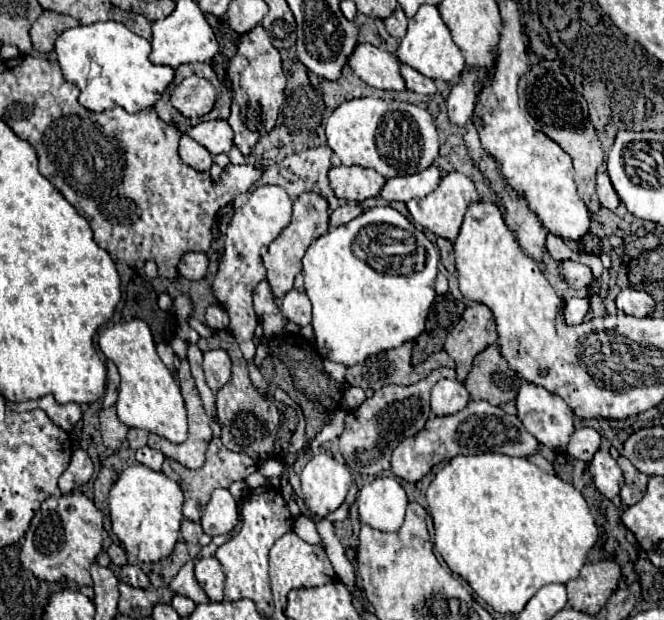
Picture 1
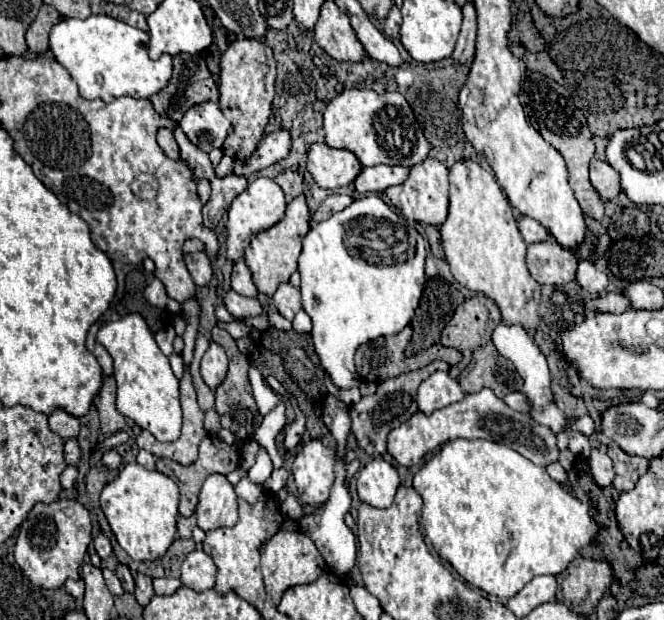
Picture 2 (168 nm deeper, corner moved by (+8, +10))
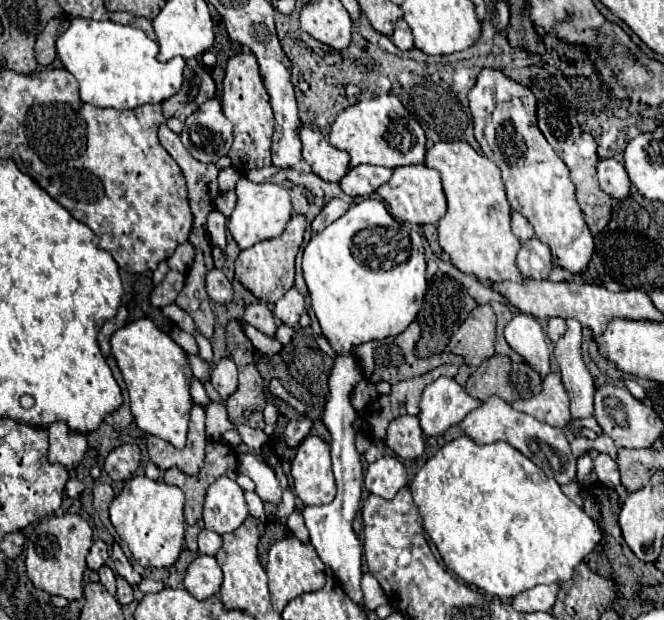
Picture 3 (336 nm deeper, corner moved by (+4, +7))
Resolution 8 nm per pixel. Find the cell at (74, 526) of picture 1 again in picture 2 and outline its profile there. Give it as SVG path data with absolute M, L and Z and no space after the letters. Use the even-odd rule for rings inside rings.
M59 499L49 505L37 503L19 527L15 543L15 561L25 577L39 587L59 589L67 579L79 579L83 557L91 543L89 511L71 499Z

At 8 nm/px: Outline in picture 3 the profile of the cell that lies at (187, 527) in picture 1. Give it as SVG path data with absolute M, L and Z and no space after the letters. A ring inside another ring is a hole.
M197 520L193 526L187 528L185 532L185 546L193 552L197 552L197 534L203 530L203 520Z

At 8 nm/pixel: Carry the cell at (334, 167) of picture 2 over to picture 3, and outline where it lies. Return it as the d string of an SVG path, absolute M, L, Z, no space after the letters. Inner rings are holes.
M301 126L299 134L303 142L303 158L311 170L325 182L341 182L349 172L349 154L331 146L319 130Z

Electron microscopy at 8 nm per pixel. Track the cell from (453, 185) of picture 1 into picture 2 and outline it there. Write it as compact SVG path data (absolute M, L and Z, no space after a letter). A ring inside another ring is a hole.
M425 159L423 163L411 167L407 181L403 181L403 185L387 187L385 195L403 213L405 219L413 219L413 221L419 221L419 223L439 227L447 219L447 211L449 211L447 173L449 173L449 169L443 163L439 163L437 159Z

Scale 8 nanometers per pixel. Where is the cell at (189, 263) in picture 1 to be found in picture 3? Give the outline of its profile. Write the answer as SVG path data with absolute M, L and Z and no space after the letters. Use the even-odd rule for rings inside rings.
M217 268L209 270L205 276L205 286L207 286L207 294L213 302L219 304L227 304L233 298L233 290L231 290L231 282L225 278L225 274Z

